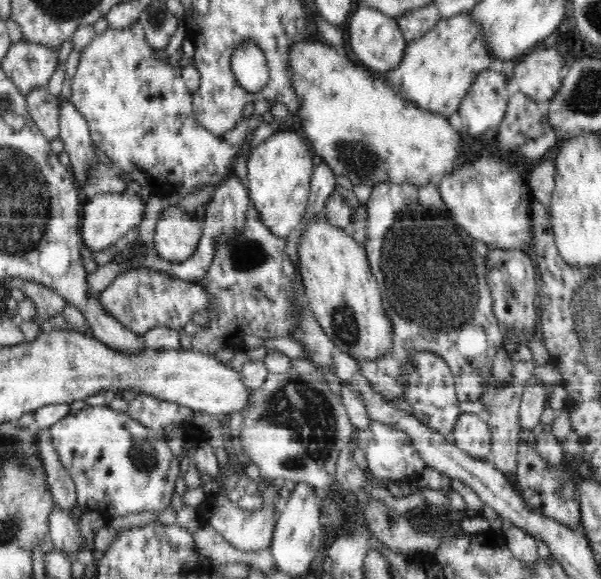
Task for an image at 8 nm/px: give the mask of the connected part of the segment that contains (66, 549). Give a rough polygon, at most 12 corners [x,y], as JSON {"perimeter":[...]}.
{"perimeter":[[50,512],[49,538],[62,554],[75,559],[87,547],[72,512]]}

